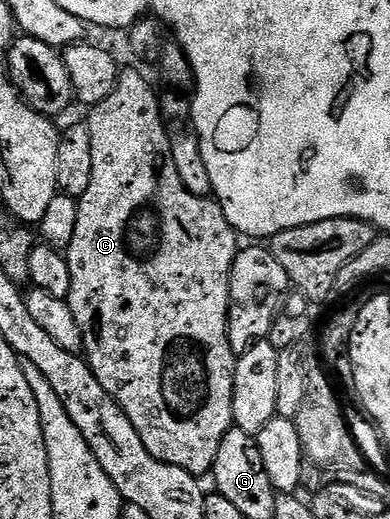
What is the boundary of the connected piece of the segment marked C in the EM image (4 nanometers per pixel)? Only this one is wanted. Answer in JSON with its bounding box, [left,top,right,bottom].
[67,68,239,477]

